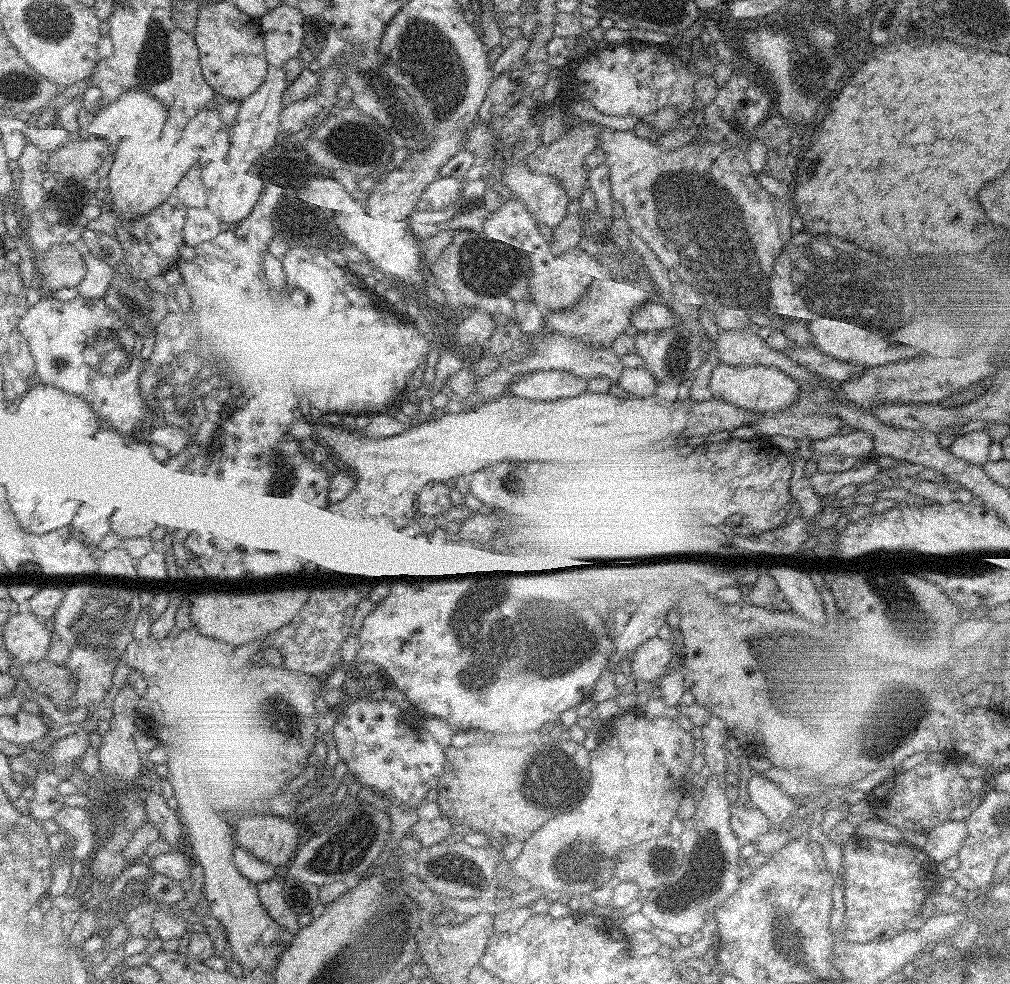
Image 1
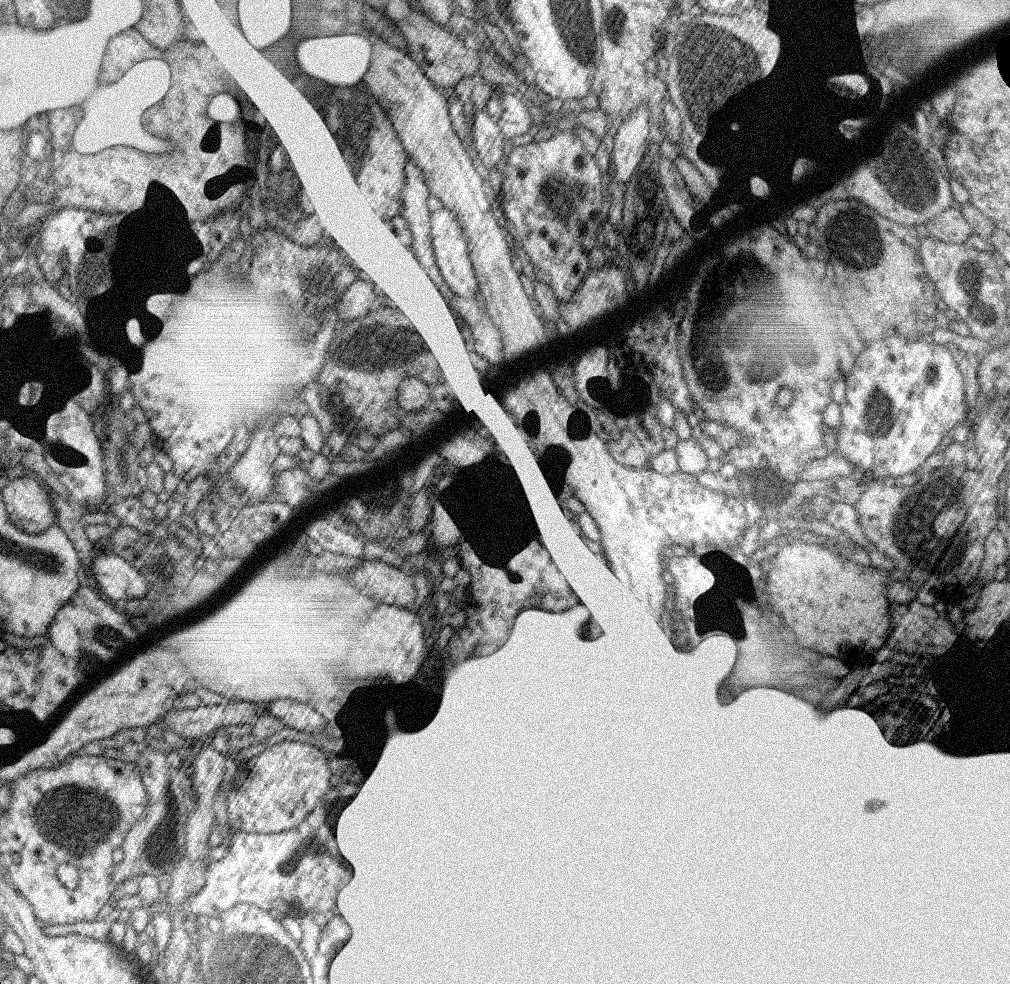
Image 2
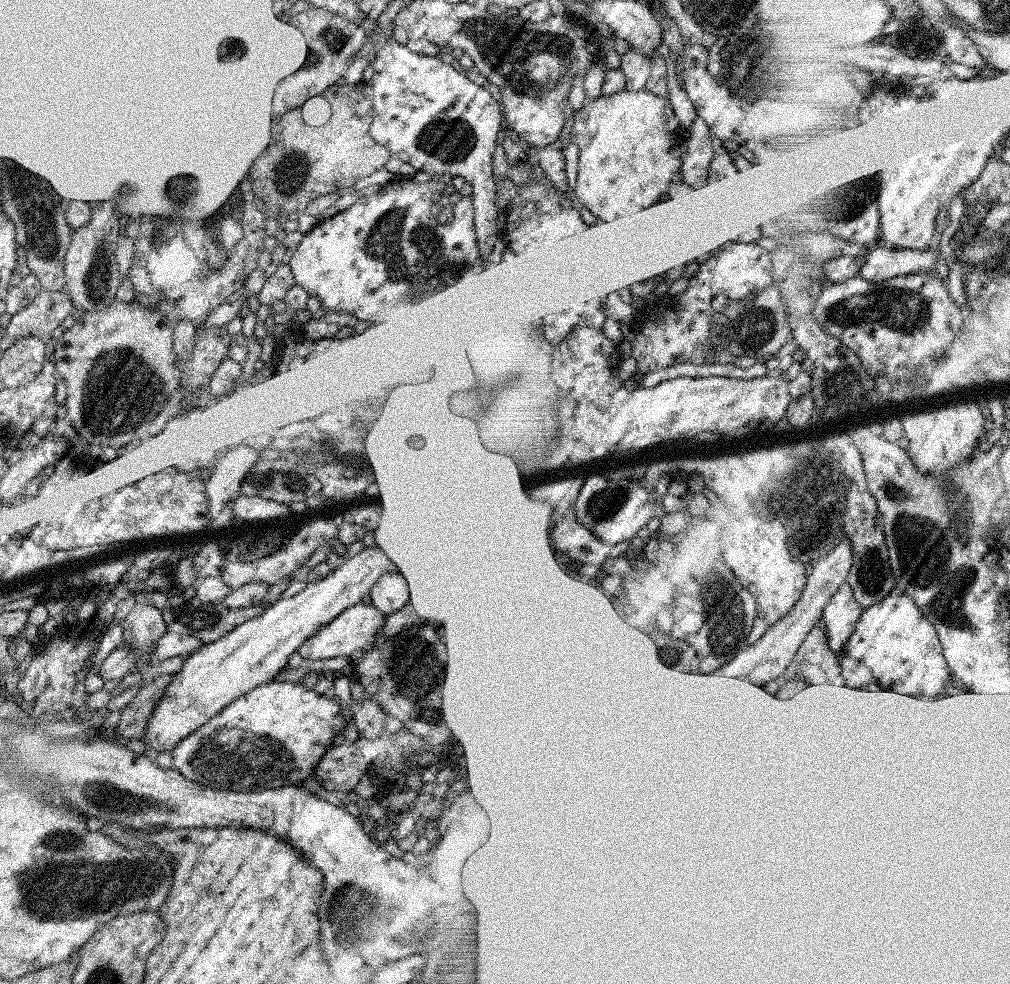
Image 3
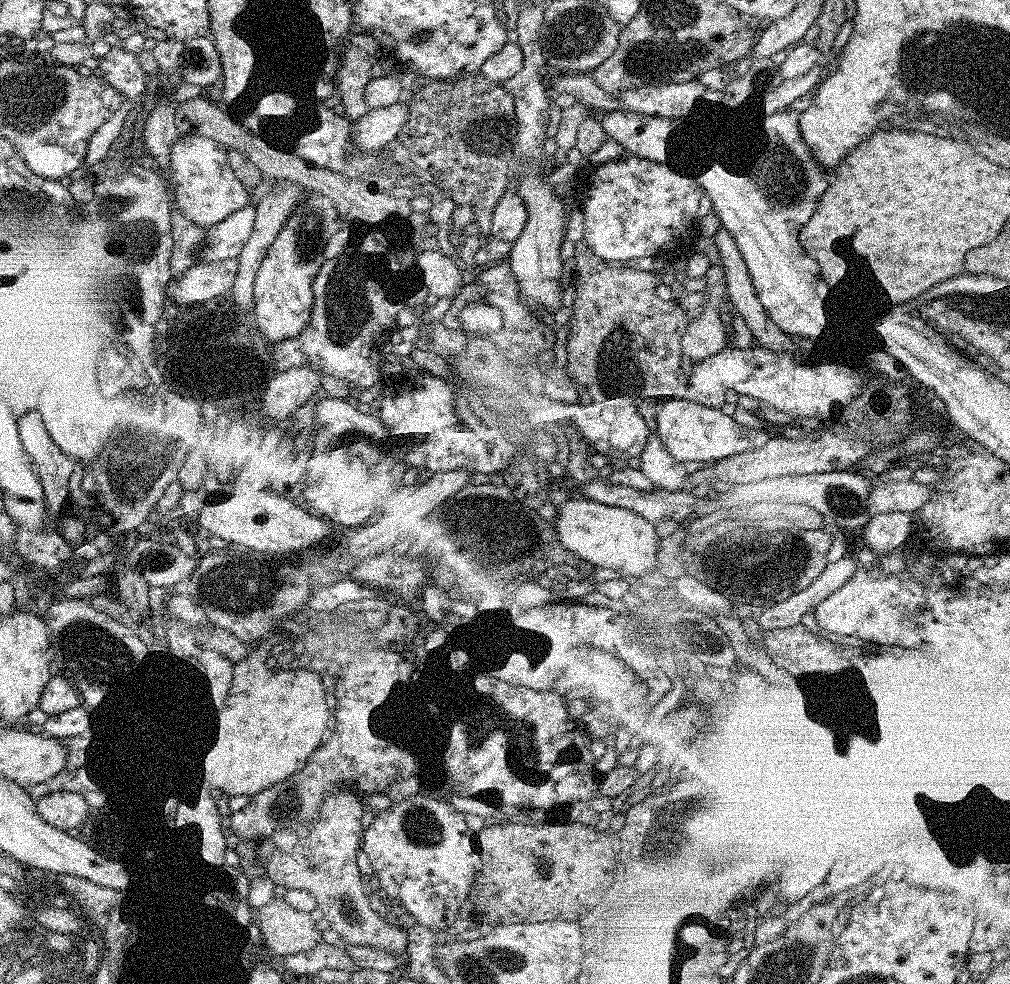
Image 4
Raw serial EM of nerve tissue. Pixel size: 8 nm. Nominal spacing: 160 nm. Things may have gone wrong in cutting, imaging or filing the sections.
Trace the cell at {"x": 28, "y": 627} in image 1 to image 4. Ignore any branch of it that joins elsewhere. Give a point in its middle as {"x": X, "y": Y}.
{"x": 65, "y": 810}

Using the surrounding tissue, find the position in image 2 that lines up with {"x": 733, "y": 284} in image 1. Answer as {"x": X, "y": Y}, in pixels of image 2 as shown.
{"x": 334, "y": 265}

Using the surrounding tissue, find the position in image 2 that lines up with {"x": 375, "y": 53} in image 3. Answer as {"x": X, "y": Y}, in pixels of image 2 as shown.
{"x": 970, "y": 351}

